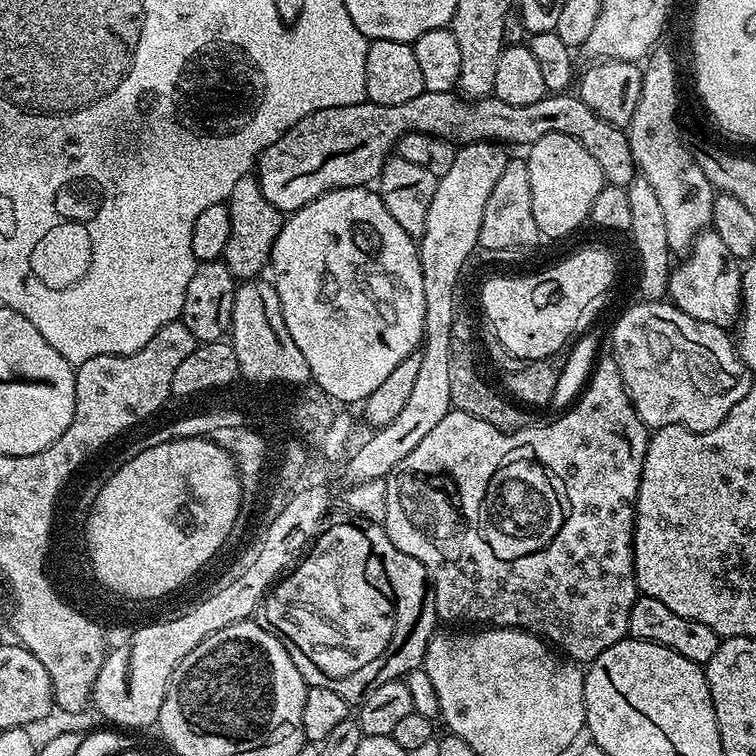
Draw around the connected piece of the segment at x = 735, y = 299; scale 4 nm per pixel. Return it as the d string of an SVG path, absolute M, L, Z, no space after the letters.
M705 230L681 260L684 261L677 263L668 274L667 299L702 322L731 329L731 324L733 327L742 316L742 268L737 257L726 250L716 232Z

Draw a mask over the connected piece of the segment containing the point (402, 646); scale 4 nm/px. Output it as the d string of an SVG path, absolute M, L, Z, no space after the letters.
M363 518L355 522L325 527L299 563L273 583L262 601L263 623L286 646L308 687L334 690L349 706L359 705L374 686L401 679L421 667L432 633L438 628L436 599L426 566L418 558L402 554L390 542L383 523Z

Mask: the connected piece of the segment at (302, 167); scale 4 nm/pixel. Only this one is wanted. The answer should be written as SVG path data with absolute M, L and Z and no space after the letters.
M455 91L423 92L418 94L418 98L410 98L410 102L398 102L398 106L361 102L323 108L302 118L293 128L286 130L282 138L278 138L278 142L274 142L261 154L258 161L260 189L266 202L270 202L270 206L274 206L281 214L291 214L335 188L363 188L371 185L379 177L385 160L393 155L398 138L402 138L402 134L407 132L425 132L441 141L453 140L453 145L456 146L481 142L531 146L538 143L546 134L566 134L582 146L586 146L586 150L590 150L607 183L627 186L634 179L634 161L627 131L615 128L610 122L598 118L598 114L594 114L594 110L586 106L586 102L579 94L568 95L567 91L563 91L543 96L530 106L510 106L510 102L502 102L494 94L468 99Z

